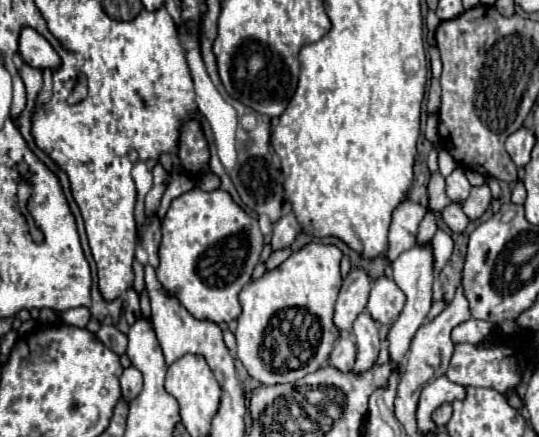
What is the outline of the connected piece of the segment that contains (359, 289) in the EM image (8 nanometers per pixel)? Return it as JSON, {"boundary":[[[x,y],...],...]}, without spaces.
{"boundary":[[[352,268],[348,272],[340,288],[336,312],[334,312],[334,324],[338,326],[340,332],[350,330],[356,316],[364,312],[370,288],[372,288],[372,280],[364,268]]]}

